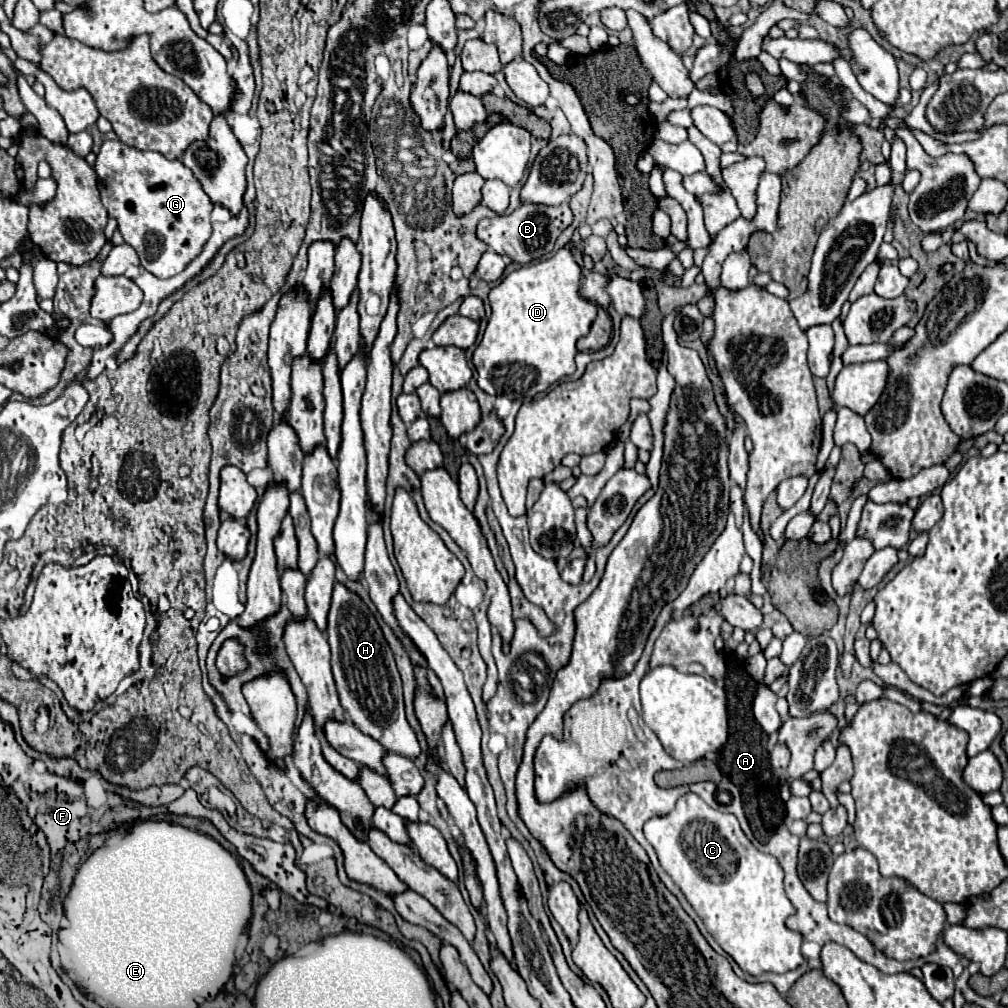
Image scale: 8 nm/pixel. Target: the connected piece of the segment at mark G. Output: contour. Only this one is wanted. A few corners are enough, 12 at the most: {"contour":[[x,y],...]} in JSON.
{"contour":[[102,141],[102,205],[168,279],[212,233],[180,159]]}

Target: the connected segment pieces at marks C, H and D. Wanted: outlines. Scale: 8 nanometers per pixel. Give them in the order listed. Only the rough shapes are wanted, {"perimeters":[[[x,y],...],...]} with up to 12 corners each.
{"perimeters":[[[686,793],[644,835],[744,973],[804,961],[776,857]],[[334,585],[332,675],[348,719],[420,753],[402,681],[364,601]],[[568,247],[490,291],[478,387],[534,397],[576,371],[598,307]]]}

